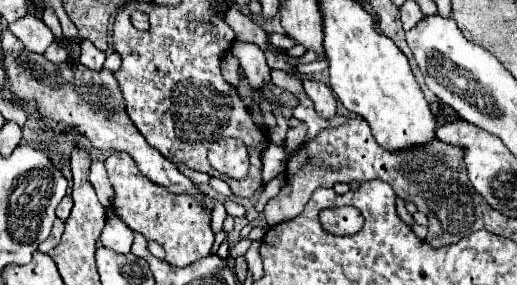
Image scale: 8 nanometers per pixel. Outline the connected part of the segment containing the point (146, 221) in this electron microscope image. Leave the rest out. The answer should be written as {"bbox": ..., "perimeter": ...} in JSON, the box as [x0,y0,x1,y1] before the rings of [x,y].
{"bbox":[104,153,214,267],"perimeter":[[[112,153],[104,165],[114,187],[114,211],[132,231],[142,233],[148,241],[160,243],[166,249],[166,261],[170,265],[186,267],[210,255],[214,243],[214,231],[210,227],[214,201],[210,197],[206,197],[206,207],[200,207],[190,195],[174,195],[166,191],[144,177],[128,153]]]}

